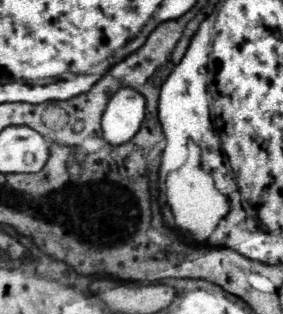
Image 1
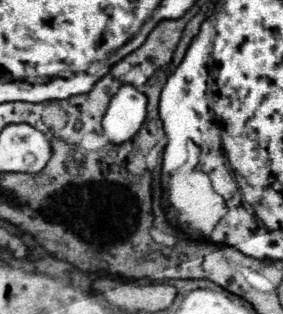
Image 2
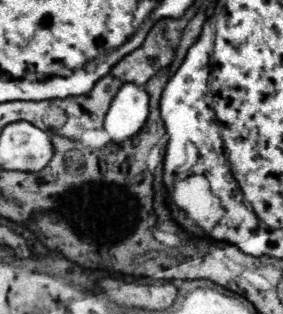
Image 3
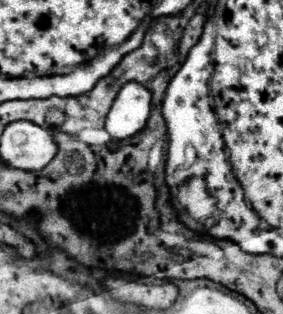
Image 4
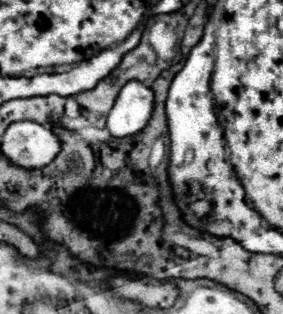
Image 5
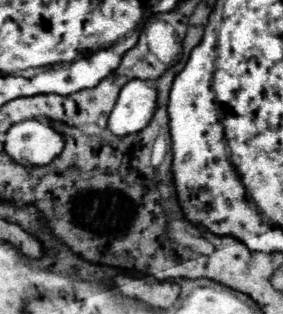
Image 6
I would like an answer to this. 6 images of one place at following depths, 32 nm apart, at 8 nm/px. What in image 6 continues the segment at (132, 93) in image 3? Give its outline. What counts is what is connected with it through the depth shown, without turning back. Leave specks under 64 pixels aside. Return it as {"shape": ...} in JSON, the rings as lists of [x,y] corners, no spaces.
{"shape":[[[130,80],[118,96],[118,102],[108,118],[108,128],[116,136],[126,136],[144,130],[158,108],[158,90],[154,82]]]}

